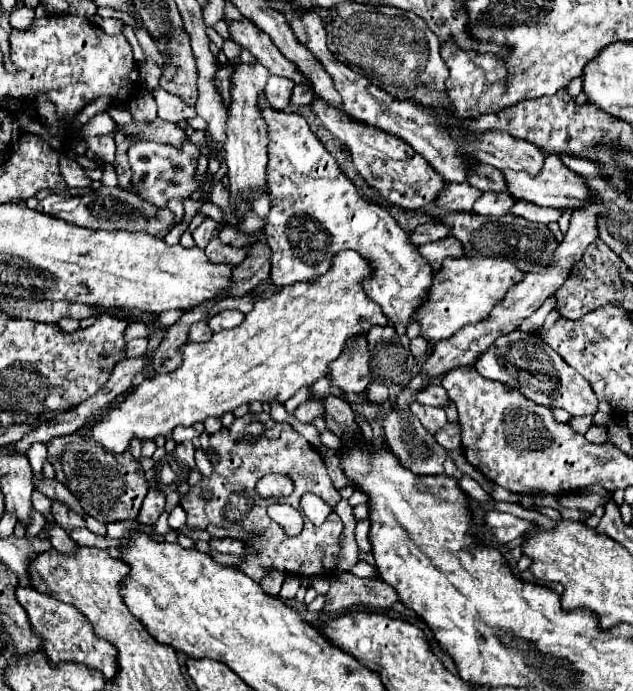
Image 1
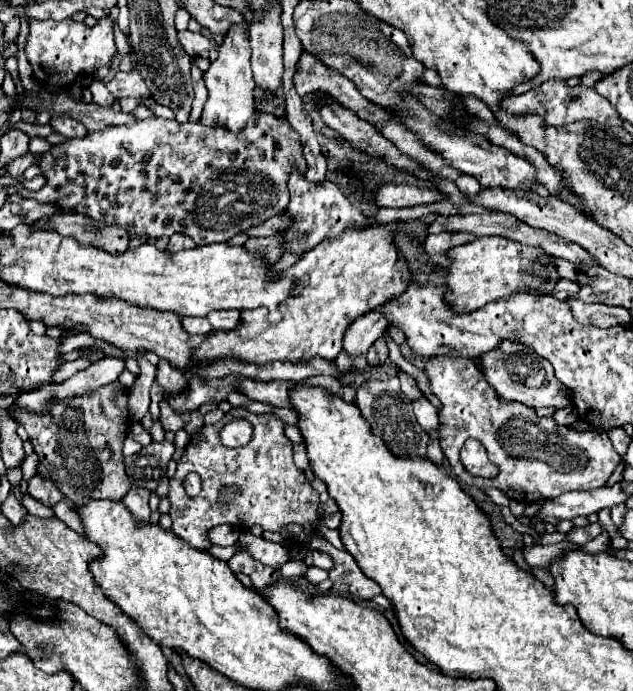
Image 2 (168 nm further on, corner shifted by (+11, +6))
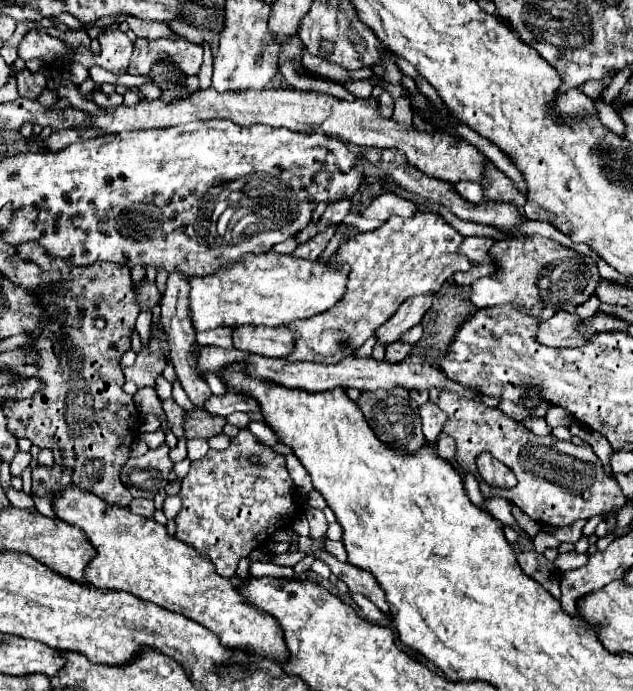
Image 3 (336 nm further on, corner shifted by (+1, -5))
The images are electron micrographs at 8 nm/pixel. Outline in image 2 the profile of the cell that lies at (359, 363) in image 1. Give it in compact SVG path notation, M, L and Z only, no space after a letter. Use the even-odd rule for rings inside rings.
M382 306L366 312L364 316L354 320L352 328L346 330L346 334L344 334L344 350L348 354L352 354L352 356L366 354L368 348L378 338L382 338L382 334L386 332L386 326L388 326L388 322L386 322Z

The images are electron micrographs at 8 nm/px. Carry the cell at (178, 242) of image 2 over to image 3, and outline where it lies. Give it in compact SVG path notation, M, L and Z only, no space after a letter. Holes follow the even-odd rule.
M172 271L170 277L168 277L168 283L166 283L166 291L164 291L164 297L160 301L162 305L162 329L166 333L166 339L168 339L168 347L170 347L170 359L174 363L174 369L176 369L176 377L180 379L184 391L188 393L190 401L196 405L196 407L202 407L206 405L206 401L212 397L212 391L208 387L208 383L204 379L198 379L198 373L194 369L194 355L190 355L190 347L194 347L194 327L190 327L190 313L186 311L186 295L190 291L190 285L188 285L188 279L186 275L182 275L180 271Z

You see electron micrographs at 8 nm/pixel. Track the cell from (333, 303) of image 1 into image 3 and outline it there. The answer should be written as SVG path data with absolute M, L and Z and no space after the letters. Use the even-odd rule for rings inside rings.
M424 211L412 219L390 217L382 227L354 235L332 255L332 265L336 269L352 265L344 297L324 313L288 323L288 329L294 335L294 349L284 359L288 363L340 363L370 339L408 297L434 295L456 271L468 271L470 261L464 255L458 255L460 243L460 233L446 223L442 215ZM348 341L350 345L346 345Z

